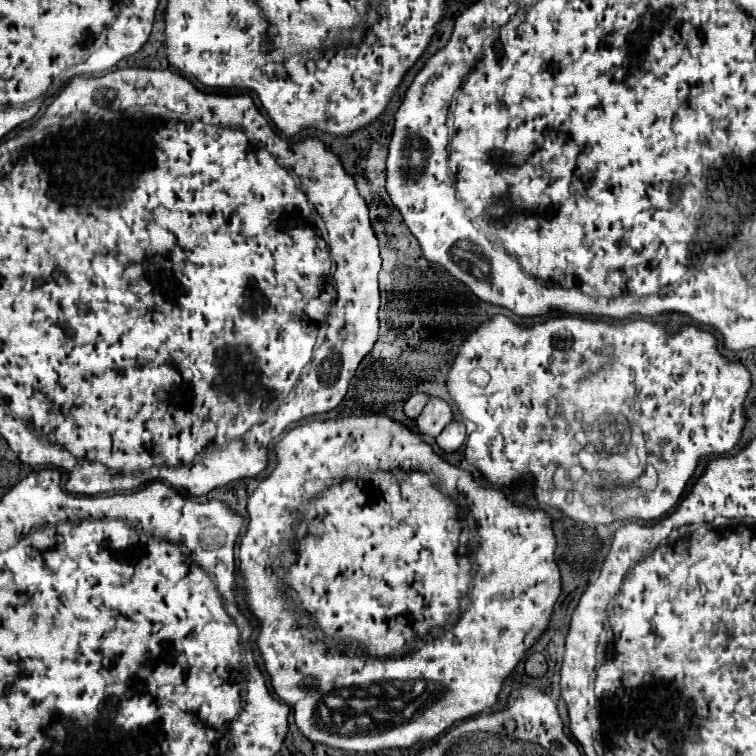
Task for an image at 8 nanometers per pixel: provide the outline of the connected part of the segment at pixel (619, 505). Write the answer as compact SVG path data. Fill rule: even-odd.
M496 315L488 323L480 325L466 339L448 373L446 385L452 399L456 401L462 415L476 425L476 429L468 435L464 457L468 463L476 465L492 485L512 485L512 481L532 479L539 507L543 510L560 509L564 511L564 515L572 517L574 521L610 525L614 522L637 521L635 519L644 519L643 523L658 519L660 515L664 515L668 509L676 505L700 457L722 455L740 441L740 433L744 427L742 403L750 387L750 373L740 363L728 363L728 359L724 359L718 353L716 345L718 343L710 333L700 331L694 325L686 325L678 333L670 333L666 329L666 323L658 325L652 321L630 321L630 323L608 325L604 321L588 321L577 315L562 315L547 318L530 329L522 329L514 325L510 319L506 319L504 315ZM647 464L651 464L655 470L646 470Z

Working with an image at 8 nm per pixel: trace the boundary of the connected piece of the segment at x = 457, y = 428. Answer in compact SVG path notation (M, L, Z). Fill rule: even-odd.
M452 419L452 421L442 429L442 433L436 437L440 449L446 451L446 453L458 451L460 445L464 443L464 439L466 439L464 423L462 423L462 421L454 421L454 419Z

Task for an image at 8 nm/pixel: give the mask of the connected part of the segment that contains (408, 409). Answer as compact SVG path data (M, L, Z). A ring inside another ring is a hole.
M414 393L414 395L404 403L404 413L406 413L410 419L416 419L416 417L422 413L424 405L428 403L428 399L430 399L430 395L426 395L426 393Z

